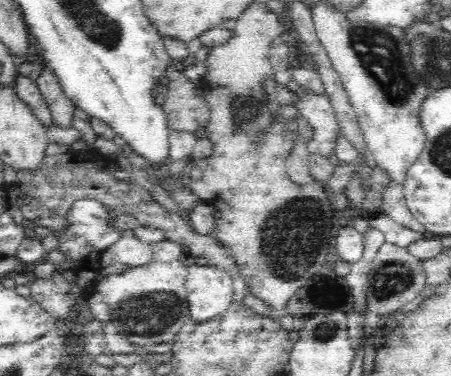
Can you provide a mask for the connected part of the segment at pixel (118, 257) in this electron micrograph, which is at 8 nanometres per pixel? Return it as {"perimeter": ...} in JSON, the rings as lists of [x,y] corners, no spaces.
{"perimeter":[[[136,235],[120,237],[102,254],[103,265],[112,263],[128,264],[138,267],[153,261],[151,244],[142,242]]]}

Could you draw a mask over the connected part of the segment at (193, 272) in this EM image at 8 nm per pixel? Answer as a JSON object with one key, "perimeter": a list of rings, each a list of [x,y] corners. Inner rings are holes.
{"perimeter":[[[213,264],[188,267],[185,288],[194,324],[224,314],[234,302],[233,276]]]}

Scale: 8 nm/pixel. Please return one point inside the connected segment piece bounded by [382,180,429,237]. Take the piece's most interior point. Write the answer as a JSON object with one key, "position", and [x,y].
{"position":[394,205]}

